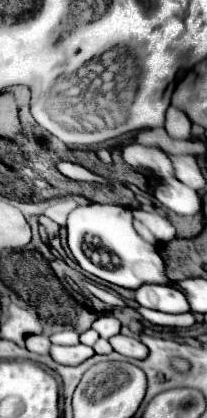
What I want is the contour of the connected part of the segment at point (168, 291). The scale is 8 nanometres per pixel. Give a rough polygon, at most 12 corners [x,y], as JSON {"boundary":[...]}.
{"boundary":[[141,285],[135,301],[163,313],[187,313],[175,285]]}

